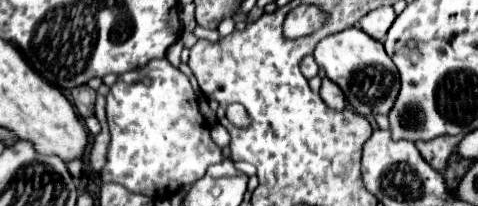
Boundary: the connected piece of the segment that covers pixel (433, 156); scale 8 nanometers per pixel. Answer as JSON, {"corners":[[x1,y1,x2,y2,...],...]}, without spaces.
{"corners":[[440,135,432,141,416,141,418,151,422,153,424,161,428,161,434,169,444,169,448,157,454,153,454,147,460,143,462,135]]}

